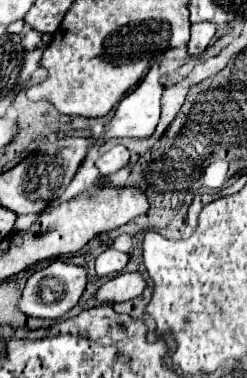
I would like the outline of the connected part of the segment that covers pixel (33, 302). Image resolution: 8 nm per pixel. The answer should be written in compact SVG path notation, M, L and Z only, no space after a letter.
M53 261L49 267L33 273L27 279L23 297L19 301L19 309L29 317L61 319L69 309L73 309L79 303L85 287L87 287L87 269L85 267L69 265L63 261Z

